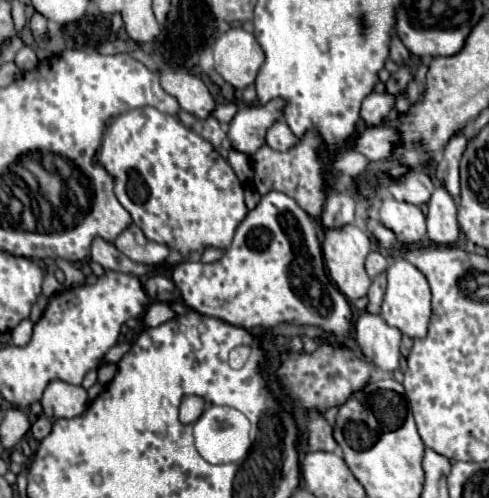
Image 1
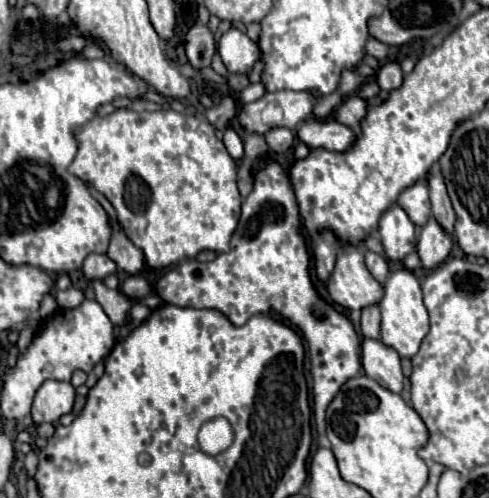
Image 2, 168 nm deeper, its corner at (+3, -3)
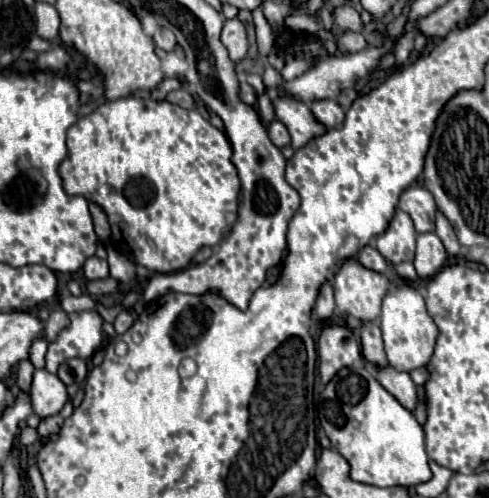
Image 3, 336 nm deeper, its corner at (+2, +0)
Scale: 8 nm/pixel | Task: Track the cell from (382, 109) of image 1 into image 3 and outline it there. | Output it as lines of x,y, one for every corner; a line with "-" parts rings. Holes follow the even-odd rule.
318,100
318,104
312,104
312,114
326,128
340,128
346,118
344,108
336,100

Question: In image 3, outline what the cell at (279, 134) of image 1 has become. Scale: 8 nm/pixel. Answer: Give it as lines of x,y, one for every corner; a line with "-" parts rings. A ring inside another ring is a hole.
272,120
272,124
268,126
268,134
270,134
270,140
282,148
282,146
288,146
290,144
290,134
288,134
288,128
280,122
280,120

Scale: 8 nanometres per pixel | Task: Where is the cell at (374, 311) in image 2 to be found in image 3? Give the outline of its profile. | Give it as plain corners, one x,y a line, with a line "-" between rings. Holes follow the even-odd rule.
364,322
362,324
362,356
370,364
386,364
386,354
384,354
384,344
382,344
382,334
378,322

